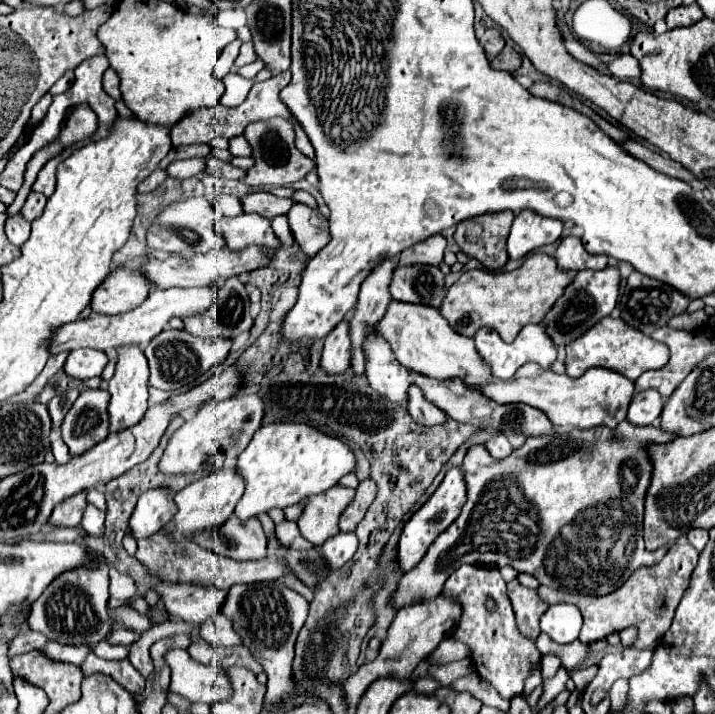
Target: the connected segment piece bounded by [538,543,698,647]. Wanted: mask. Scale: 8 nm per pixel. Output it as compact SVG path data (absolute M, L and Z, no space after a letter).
M672 543L668 547L668 553L664 555L664 559L658 565L636 569L632 573L630 581L626 581L614 593L608 593L602 597L584 597L584 595L570 595L570 593L562 593L562 591L540 585L538 595L548 605L574 603L582 611L584 625L582 625L582 631L578 637L582 643L594 643L598 639L608 637L610 633L622 631L630 625L638 625L638 641L634 643L634 647L658 645L660 639L664 637L664 633L670 629L674 609L690 581L690 573L694 571L696 563L698 563L698 551L690 543Z

